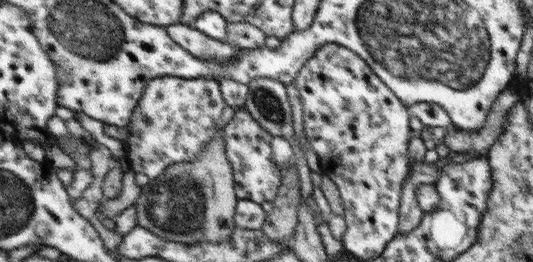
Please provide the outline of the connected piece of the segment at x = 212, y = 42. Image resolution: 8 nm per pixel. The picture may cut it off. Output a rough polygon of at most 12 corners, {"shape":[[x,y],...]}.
{"shape":[[182,22],[165,28],[201,60],[226,63],[243,50]]}

